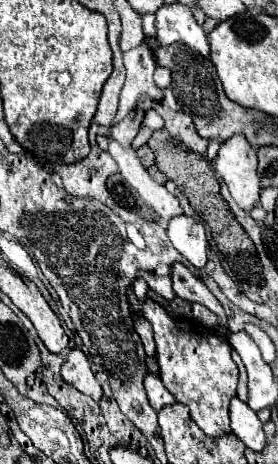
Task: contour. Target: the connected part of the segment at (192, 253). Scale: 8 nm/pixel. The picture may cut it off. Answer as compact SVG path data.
M175 216L169 222L167 236L171 244L195 266L203 268L209 256L209 240L201 222L189 216Z

